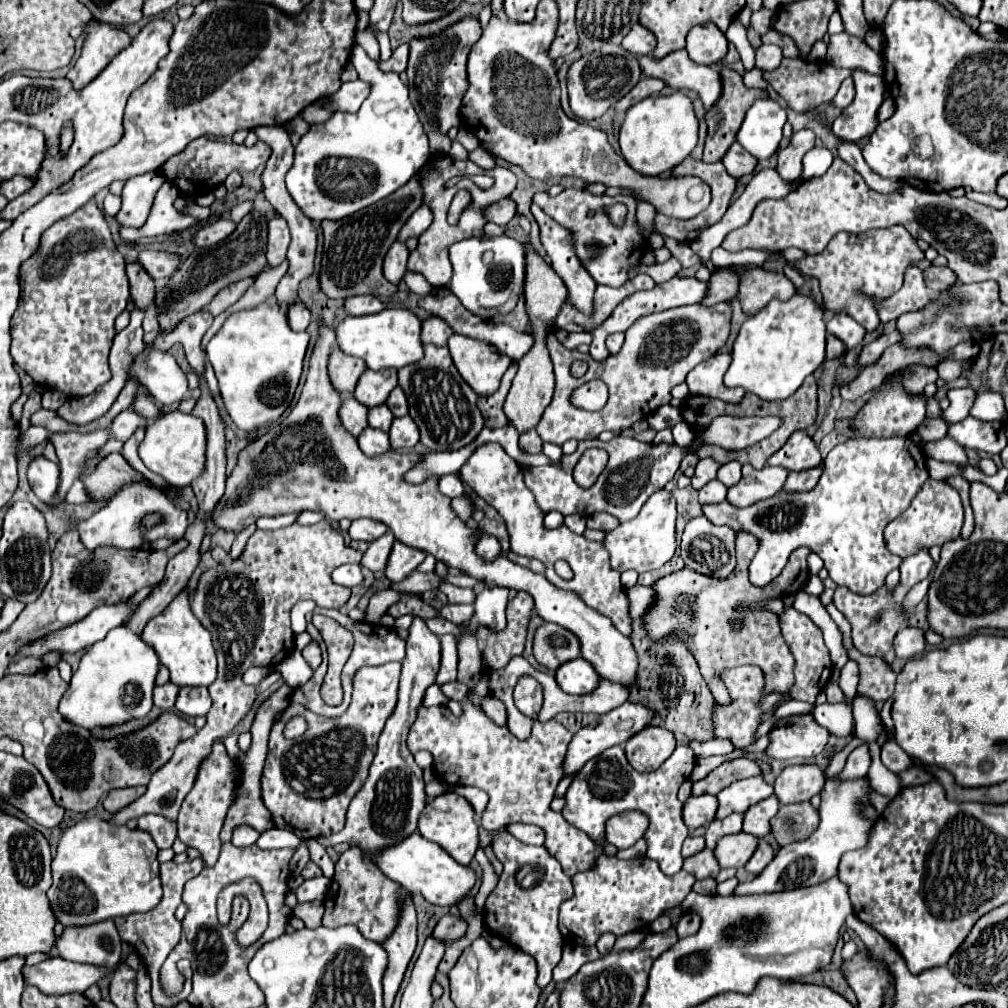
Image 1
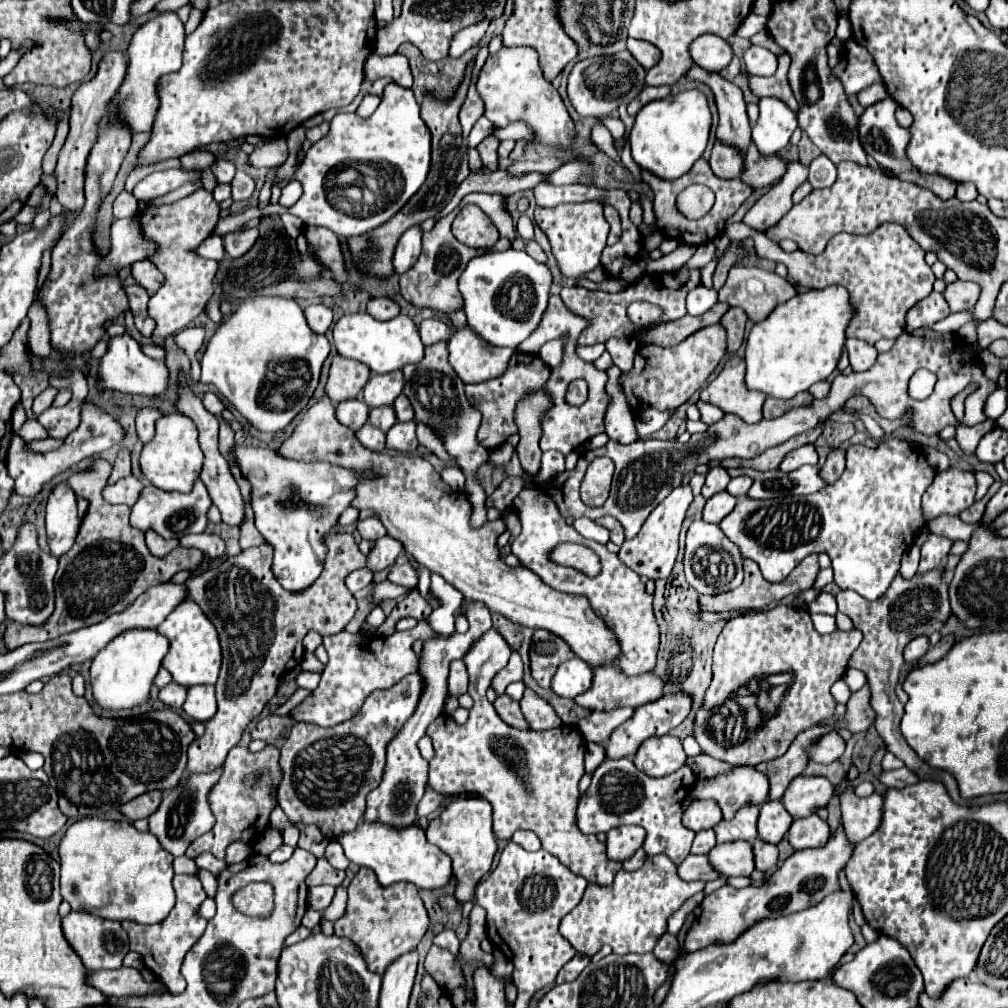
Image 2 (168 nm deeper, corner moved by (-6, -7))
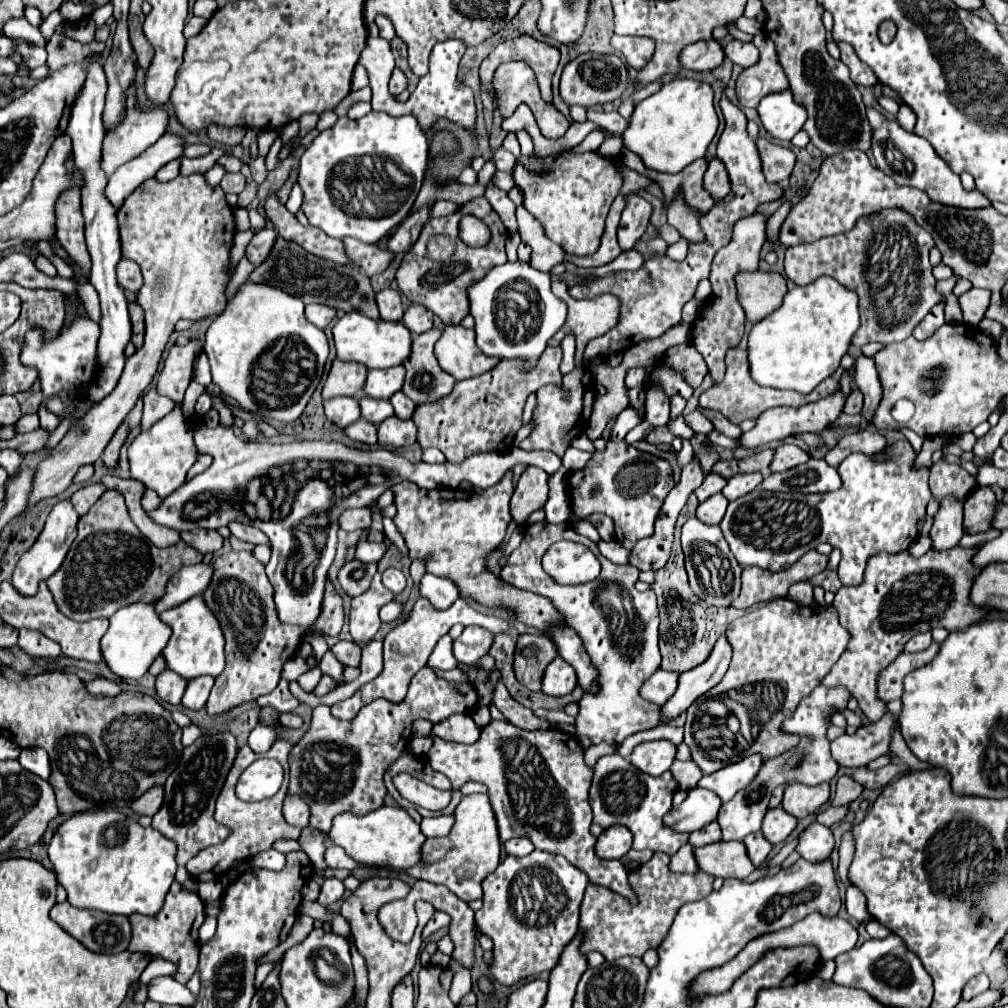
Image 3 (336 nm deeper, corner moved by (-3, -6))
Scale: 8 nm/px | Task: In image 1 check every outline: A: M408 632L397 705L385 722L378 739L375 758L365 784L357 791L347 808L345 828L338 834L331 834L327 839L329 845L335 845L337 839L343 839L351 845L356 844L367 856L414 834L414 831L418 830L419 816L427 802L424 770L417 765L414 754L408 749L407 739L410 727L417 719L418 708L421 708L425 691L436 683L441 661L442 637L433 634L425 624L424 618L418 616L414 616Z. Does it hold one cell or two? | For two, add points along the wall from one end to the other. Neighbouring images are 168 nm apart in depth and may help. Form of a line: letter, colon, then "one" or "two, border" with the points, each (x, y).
A: one

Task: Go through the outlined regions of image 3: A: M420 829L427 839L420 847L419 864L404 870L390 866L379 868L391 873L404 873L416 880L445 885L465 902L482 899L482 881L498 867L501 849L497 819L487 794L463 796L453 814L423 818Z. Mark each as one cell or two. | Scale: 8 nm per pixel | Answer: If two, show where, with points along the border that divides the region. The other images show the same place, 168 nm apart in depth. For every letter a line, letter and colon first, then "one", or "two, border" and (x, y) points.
A: two, border (453, 814), (454, 822), (448, 833), (444, 836), (427, 838)

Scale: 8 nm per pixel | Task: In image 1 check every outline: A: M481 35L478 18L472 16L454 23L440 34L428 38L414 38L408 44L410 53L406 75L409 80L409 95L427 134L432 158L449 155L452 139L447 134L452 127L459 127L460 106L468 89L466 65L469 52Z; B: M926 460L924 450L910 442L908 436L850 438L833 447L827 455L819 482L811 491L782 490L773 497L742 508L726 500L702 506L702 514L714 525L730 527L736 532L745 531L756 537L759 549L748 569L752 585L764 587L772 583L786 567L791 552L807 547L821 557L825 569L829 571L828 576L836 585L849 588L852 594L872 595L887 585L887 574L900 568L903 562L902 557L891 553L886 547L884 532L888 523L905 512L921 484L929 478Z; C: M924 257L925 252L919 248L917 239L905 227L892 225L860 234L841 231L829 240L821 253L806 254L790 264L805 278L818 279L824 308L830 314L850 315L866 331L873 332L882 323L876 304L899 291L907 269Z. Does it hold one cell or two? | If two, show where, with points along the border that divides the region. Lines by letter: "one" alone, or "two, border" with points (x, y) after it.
A: one
B: one
C: one

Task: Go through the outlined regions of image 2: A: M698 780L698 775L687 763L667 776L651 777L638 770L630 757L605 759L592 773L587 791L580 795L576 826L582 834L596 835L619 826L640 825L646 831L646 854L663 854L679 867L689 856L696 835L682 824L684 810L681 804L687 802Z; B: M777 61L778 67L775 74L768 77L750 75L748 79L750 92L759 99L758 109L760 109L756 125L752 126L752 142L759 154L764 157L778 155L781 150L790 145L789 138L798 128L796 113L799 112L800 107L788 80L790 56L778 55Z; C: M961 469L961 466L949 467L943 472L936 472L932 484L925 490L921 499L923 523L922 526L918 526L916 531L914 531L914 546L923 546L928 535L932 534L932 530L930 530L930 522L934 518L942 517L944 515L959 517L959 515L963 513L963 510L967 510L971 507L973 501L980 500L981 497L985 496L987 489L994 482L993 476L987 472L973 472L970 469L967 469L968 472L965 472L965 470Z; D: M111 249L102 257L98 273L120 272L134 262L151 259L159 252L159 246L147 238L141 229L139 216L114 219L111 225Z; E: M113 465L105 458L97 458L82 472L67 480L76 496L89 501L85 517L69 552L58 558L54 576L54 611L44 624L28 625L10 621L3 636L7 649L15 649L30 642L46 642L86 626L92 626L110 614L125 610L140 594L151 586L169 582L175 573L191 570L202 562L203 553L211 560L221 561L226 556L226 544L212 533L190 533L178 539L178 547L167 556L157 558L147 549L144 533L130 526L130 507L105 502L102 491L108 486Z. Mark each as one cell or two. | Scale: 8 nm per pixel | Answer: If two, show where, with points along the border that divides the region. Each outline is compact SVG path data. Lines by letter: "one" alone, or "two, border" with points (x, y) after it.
A: one
B: two, border (759, 99), (767, 95), (777, 97), (795, 113)
C: two, border (974, 472), (975, 486), (976, 499)
D: one
E: two, border (178, 547), (194, 546), (202, 553)

